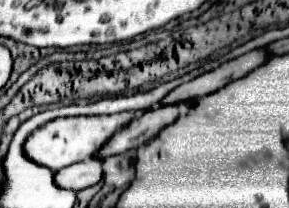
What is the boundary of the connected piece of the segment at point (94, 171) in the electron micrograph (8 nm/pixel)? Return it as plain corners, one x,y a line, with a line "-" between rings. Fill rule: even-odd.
88,158
86,162
78,162
74,166
66,166
56,172
56,182
62,188
74,188
84,190
88,186
94,186
102,178
102,162
100,158

